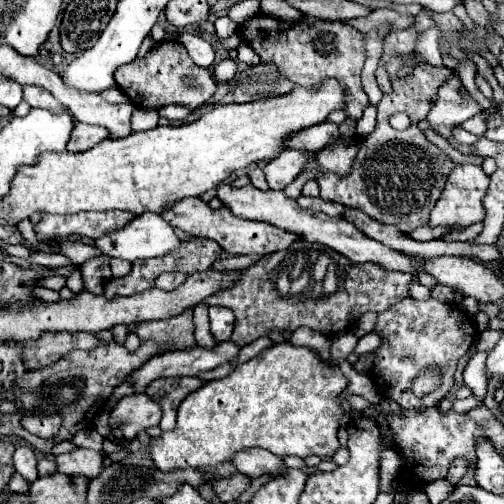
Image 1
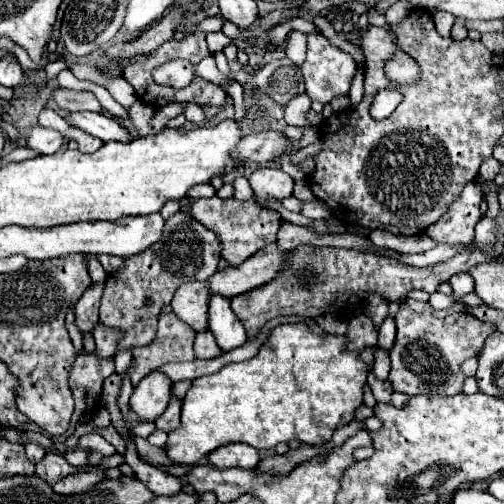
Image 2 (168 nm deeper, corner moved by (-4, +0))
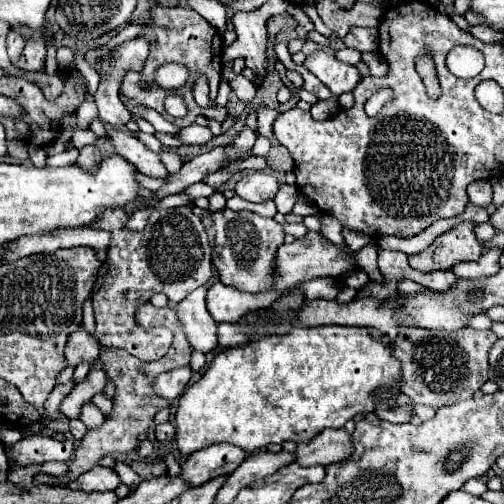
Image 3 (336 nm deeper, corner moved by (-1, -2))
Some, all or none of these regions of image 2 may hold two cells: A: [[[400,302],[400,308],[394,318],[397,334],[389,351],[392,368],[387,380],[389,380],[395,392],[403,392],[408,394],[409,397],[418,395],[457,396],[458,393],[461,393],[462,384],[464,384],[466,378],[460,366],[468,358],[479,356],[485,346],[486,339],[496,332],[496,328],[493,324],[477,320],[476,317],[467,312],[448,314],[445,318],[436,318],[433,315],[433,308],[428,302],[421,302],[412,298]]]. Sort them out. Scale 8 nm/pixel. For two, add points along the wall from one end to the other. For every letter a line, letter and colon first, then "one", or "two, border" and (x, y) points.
A: one

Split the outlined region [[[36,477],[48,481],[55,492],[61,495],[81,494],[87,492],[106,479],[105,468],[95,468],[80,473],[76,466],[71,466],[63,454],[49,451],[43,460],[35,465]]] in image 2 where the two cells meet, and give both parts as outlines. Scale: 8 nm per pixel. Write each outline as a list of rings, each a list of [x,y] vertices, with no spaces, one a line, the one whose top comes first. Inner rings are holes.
[[[49,451],[44,456],[43,460],[35,465],[36,477],[48,481],[51,485],[56,484],[65,476],[80,473],[76,466],[71,466],[64,459],[63,454],[58,454],[56,451]]]
[[[92,467],[92,470],[61,478],[59,482],[52,485],[52,488],[61,495],[81,494],[81,492],[92,489],[104,479],[106,479],[105,468]]]

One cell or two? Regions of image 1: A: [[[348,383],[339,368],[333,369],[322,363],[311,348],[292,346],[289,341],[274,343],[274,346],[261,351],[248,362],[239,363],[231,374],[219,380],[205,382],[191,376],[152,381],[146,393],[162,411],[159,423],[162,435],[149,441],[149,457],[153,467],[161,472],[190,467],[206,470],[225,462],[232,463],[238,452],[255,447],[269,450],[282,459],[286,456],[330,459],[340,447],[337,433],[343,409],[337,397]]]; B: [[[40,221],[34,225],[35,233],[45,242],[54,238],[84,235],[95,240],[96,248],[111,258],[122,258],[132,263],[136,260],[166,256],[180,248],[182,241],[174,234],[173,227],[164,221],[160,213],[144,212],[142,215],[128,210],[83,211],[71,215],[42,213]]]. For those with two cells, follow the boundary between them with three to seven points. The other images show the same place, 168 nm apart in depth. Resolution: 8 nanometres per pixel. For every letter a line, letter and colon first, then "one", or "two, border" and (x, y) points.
A: two, border (206, 383), (192, 391), (179, 404), (174, 427), (162, 431)
B: two, border (137, 215), (122, 227), (101, 235), (95, 240)

